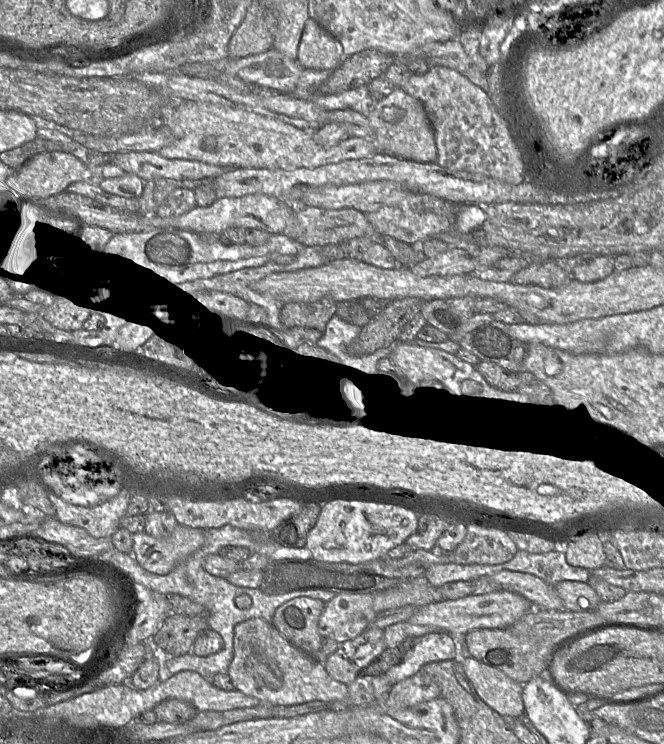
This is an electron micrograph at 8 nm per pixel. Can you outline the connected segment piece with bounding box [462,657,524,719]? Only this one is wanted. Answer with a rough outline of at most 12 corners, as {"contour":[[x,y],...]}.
{"contour":[[472,657],[472,688],[507,719],[524,714],[523,684]]}

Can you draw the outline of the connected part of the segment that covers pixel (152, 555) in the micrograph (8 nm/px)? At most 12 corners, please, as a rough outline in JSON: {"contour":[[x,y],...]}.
{"contour":[[178,525],[163,538],[133,534],[132,555],[166,575],[204,542],[205,530]]}

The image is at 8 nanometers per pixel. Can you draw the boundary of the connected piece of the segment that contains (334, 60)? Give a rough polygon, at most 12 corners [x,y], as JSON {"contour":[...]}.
{"contour":[[309,18],[298,47],[304,69],[335,70],[342,44]]}

